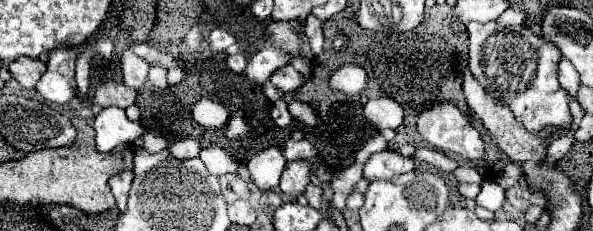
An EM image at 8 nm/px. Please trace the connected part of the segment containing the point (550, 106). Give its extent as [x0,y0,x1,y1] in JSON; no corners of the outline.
[466,23,572,133]

